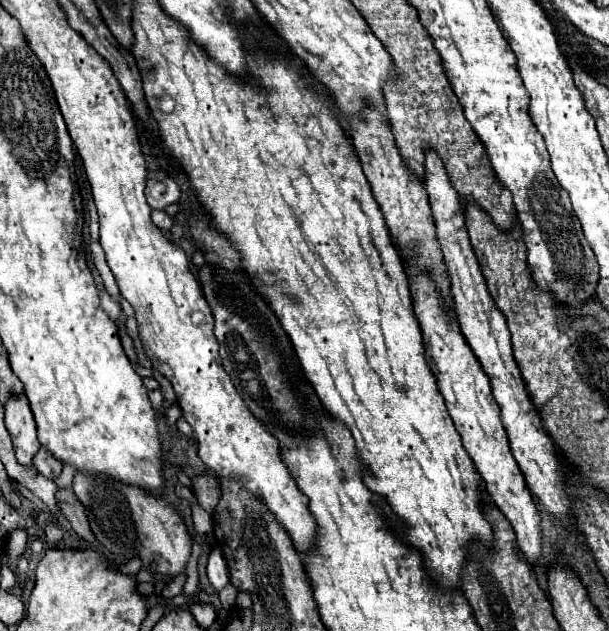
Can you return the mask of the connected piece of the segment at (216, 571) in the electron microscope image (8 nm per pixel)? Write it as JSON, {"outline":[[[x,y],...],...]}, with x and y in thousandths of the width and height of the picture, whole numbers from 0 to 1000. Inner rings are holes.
{"outline":[[[350,868],[343,878],[343,891],[340,891],[340,916],[346,922],[346,929],[363,938],[373,926],[376,926],[376,900],[373,891],[363,878],[360,868]]]}

